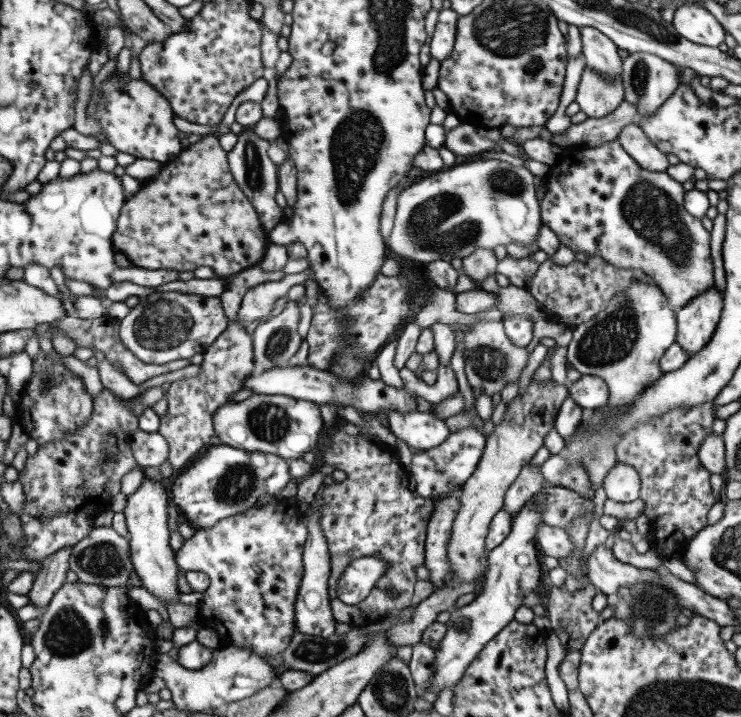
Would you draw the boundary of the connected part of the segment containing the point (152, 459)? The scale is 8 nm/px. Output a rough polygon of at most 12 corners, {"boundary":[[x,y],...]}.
{"boundary":[[138,429],[130,446],[142,468],[169,458],[169,444],[159,433]]}

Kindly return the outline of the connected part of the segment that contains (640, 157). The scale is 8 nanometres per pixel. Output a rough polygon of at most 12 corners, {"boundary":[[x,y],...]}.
{"boundary":[[636,122],[617,140],[642,169],[667,172],[667,156]]}

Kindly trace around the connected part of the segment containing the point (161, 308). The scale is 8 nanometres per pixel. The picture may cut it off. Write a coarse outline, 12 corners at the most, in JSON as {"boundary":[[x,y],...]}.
{"boundary":[[156,291],[119,323],[146,364],[204,354],[220,297]]}

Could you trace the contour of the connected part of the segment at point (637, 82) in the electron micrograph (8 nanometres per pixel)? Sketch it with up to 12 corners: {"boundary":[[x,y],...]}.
{"boundary":[[629,53],[621,80],[640,117],[656,113],[679,87],[679,68]]}

